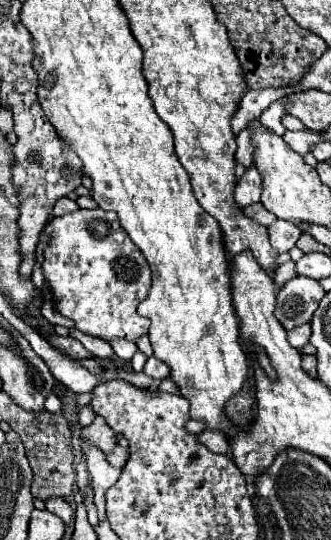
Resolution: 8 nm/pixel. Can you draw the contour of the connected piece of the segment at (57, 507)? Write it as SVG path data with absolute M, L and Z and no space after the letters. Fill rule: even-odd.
M49 499L49 501L45 501L45 507L47 507L51 513L55 513L57 517L61 517L63 523L71 523L71 519L73 519L73 509L71 509L71 505L69 505L65 499Z

